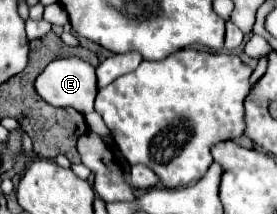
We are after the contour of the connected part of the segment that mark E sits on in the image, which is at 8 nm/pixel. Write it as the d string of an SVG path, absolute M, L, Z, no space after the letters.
M79 57L55 59L35 81L37 93L53 107L73 107L87 115L97 95L95 67Z

